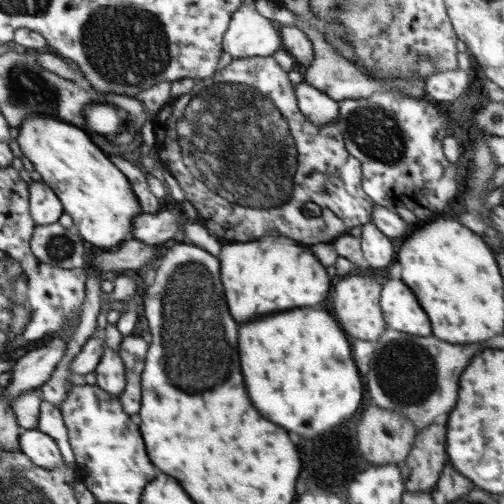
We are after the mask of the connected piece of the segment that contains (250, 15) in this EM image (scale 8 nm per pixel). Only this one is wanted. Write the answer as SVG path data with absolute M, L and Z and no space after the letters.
M255 1L252 5L242 5L233 14L233 22L230 23L230 30L225 35L225 49L228 54L232 55L233 59L246 58L254 56L273 56L277 51L282 48L280 42L280 35L278 30L274 28L272 20L264 18L255 9Z

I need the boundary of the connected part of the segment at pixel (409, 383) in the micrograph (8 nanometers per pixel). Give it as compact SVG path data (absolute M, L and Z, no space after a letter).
M387 328L386 332L382 336L382 341L378 340L375 342L375 351L373 357L371 358L372 368L370 368L370 374L368 374L368 382L364 381L366 384L370 384L370 396L372 397L373 404L386 410L401 412L407 419L410 419L415 424L418 433L422 432L422 430L425 430L426 427L432 426L438 417L440 417L440 414L448 414L448 412L456 406L456 400L458 400L458 378L460 378L460 374L464 372L464 368L470 364L472 354L476 354L478 350L482 350L482 346L484 346L484 344L470 344L470 346L448 344L448 342L442 342L442 340L438 340L438 338L434 338L434 336L422 338L422 336L413 336L406 332L400 332L392 330L392 328Z

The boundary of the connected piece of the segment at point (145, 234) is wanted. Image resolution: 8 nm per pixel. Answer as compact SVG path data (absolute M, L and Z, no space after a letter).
M191 203L188 206L186 216L168 212L166 208L160 210L160 214L140 213L134 218L133 238L144 244L159 245L171 238L179 238L181 232L182 218L194 218L196 212Z

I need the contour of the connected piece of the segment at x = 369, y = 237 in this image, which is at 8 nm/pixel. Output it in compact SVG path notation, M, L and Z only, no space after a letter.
M372 221L362 226L360 242L366 266L384 268L394 260L394 246L390 238L386 238L385 233Z

